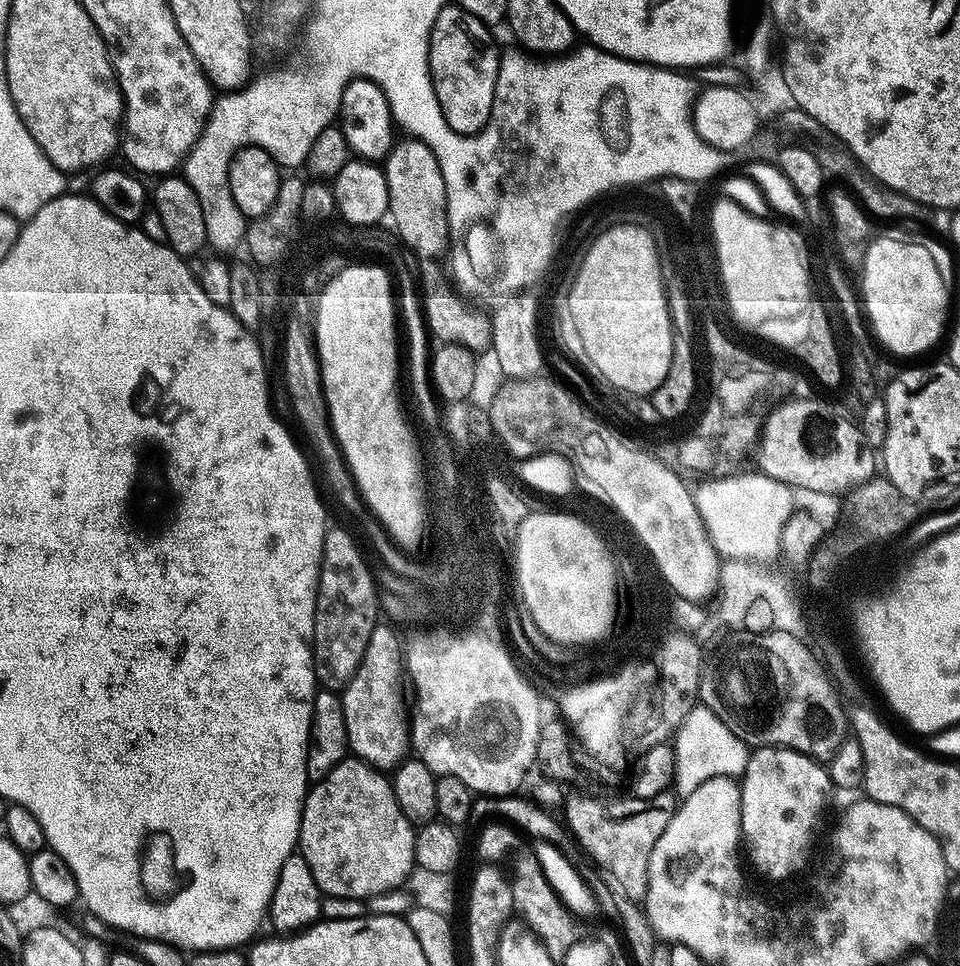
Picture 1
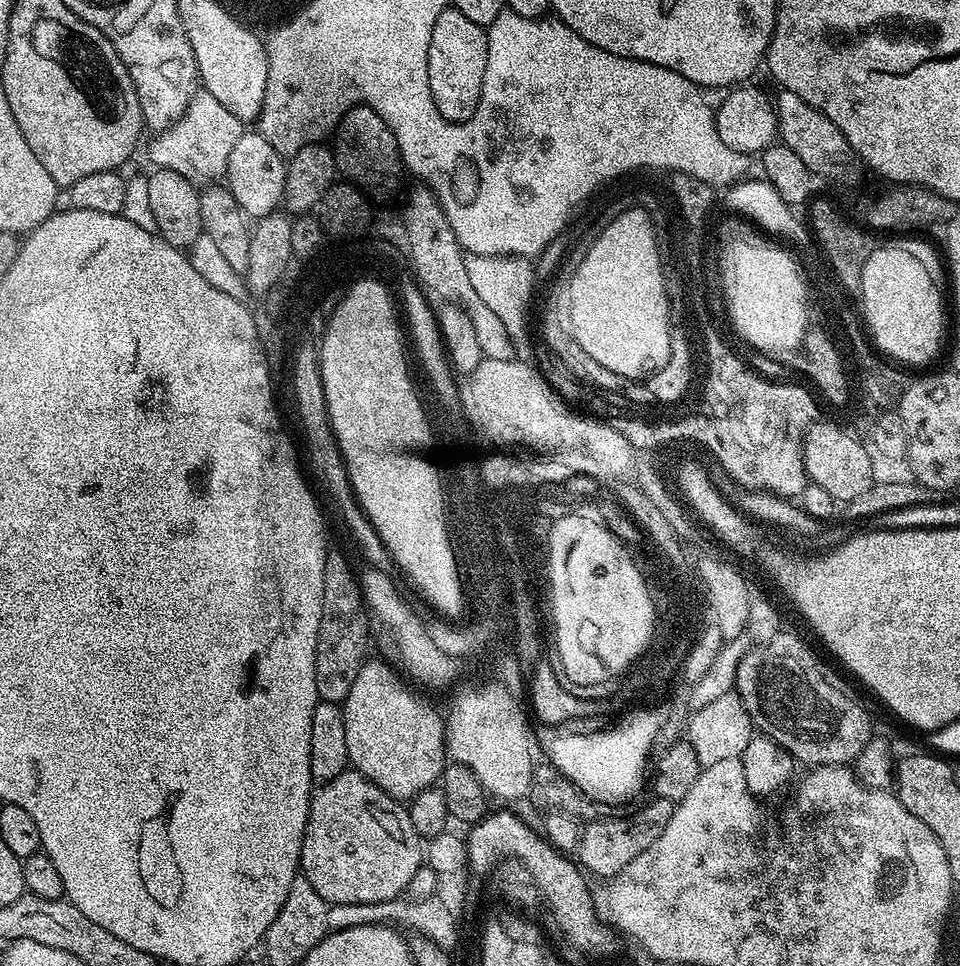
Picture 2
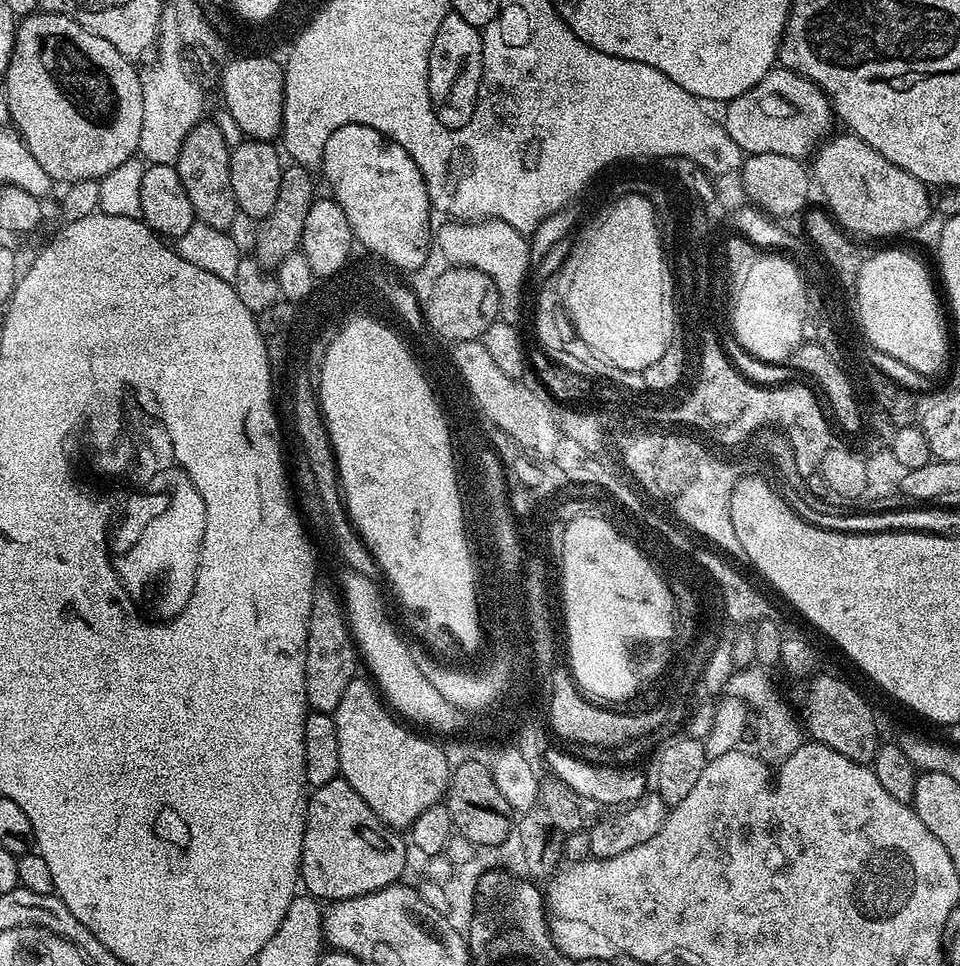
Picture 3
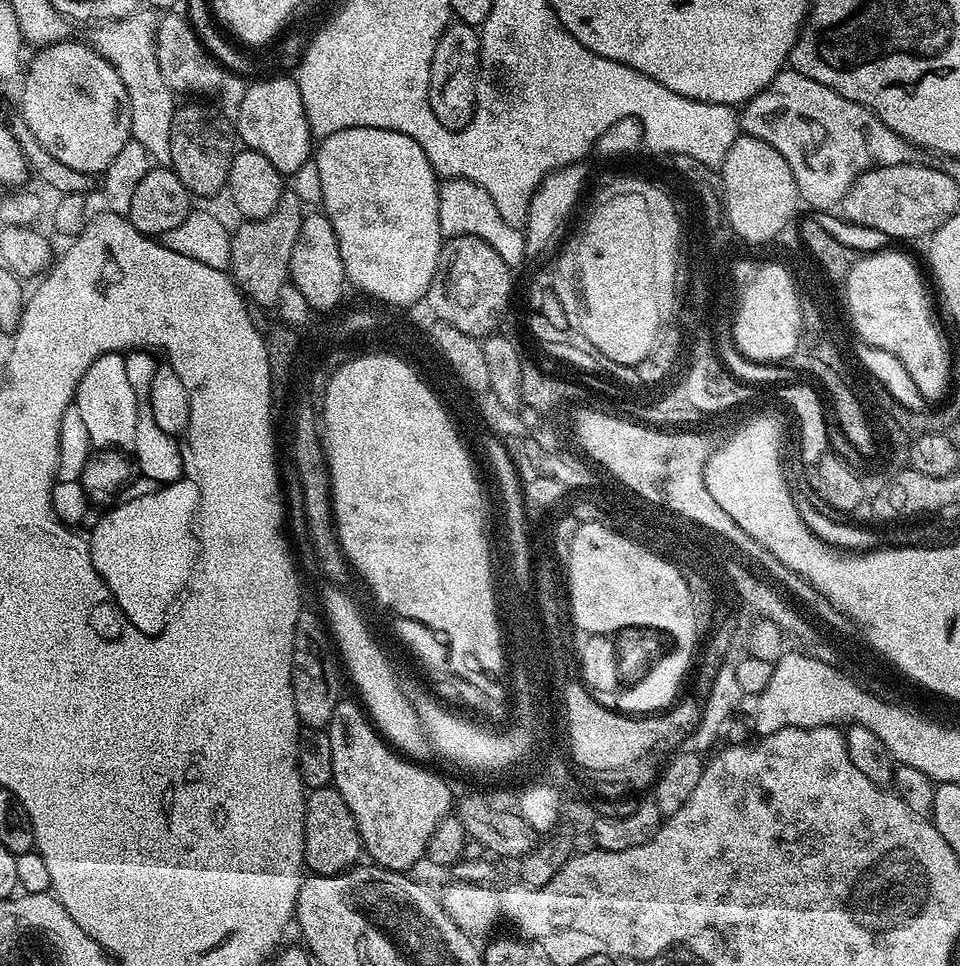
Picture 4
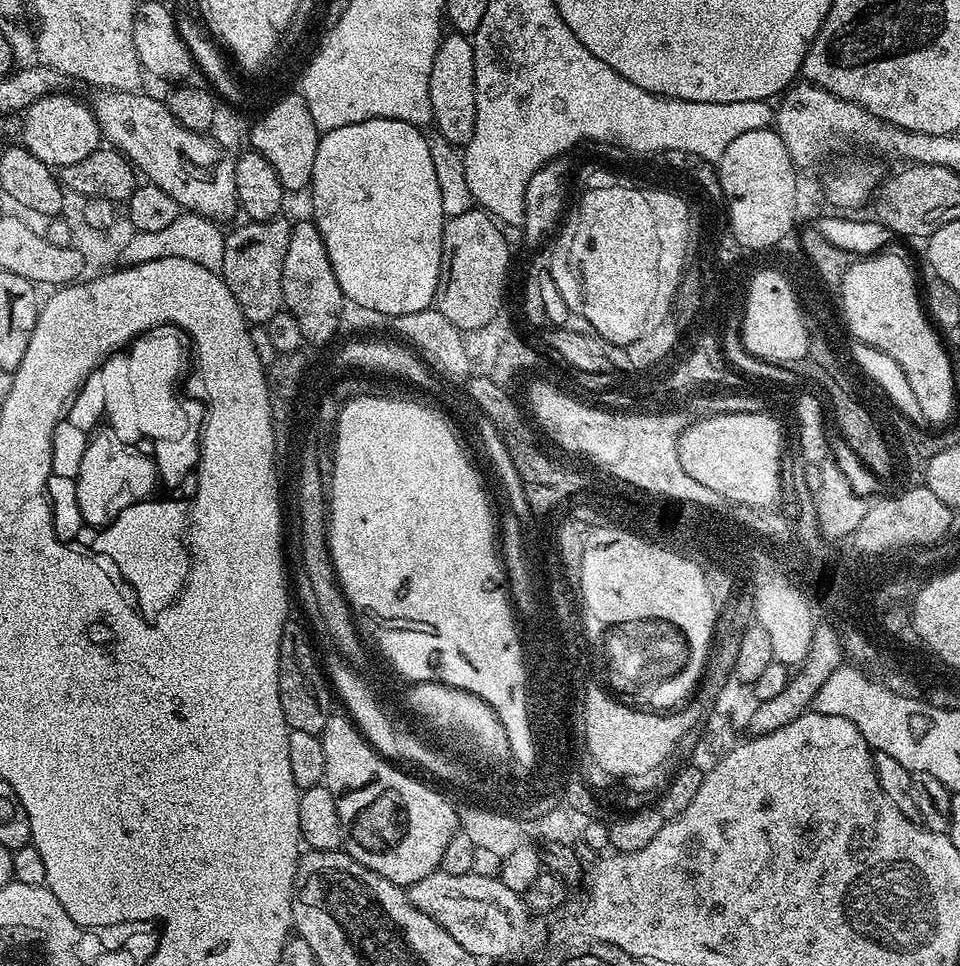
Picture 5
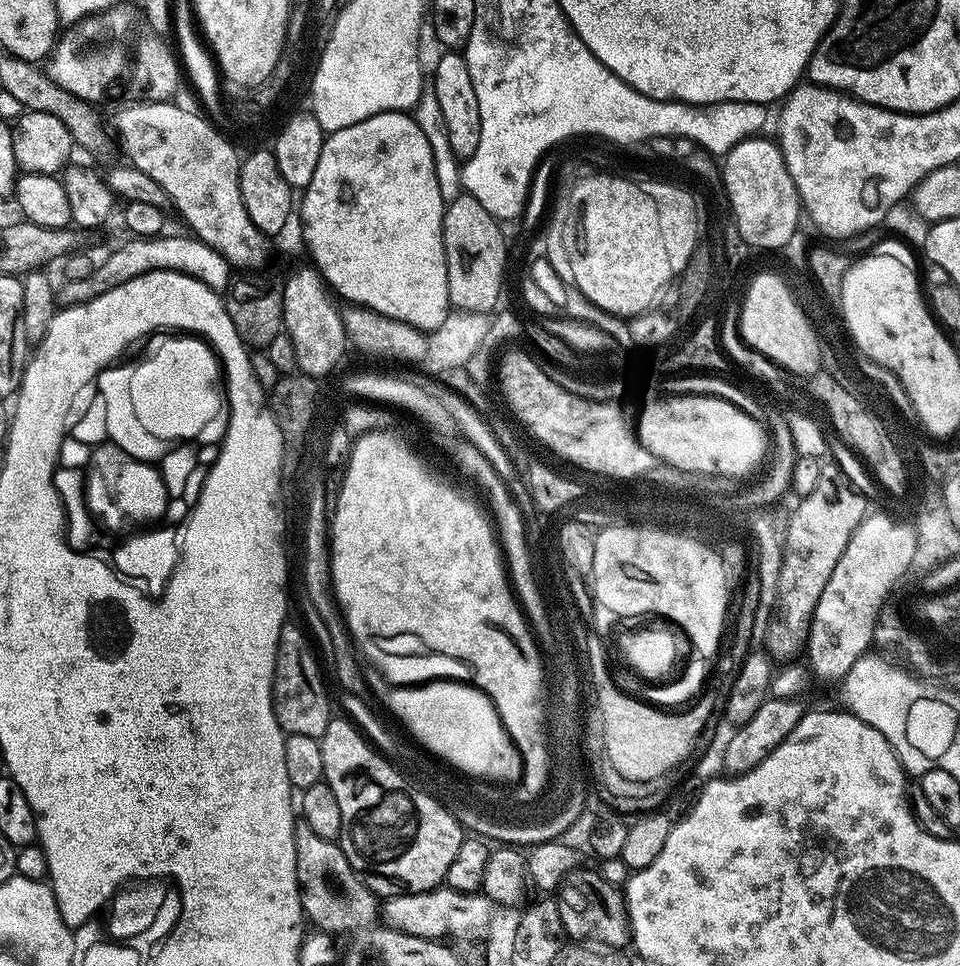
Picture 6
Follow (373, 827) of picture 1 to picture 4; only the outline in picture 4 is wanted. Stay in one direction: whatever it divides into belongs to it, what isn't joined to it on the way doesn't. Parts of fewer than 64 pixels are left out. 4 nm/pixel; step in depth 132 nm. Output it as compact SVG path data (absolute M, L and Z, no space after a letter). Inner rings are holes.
M335 786L311 789L304 801L304 863L307 871L318 876L345 872L359 861L356 860L359 856L362 856L362 845L358 826L354 822L354 814L350 814L350 806L342 802L342 794L338 794Z

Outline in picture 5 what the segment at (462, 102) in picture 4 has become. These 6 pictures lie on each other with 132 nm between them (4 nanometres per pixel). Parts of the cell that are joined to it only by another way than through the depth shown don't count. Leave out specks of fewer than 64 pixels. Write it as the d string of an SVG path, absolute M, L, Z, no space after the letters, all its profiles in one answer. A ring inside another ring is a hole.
M451 35L441 39L434 54L434 66L430 66L432 124L446 142L466 146L474 138L476 129L476 52L467 35Z

